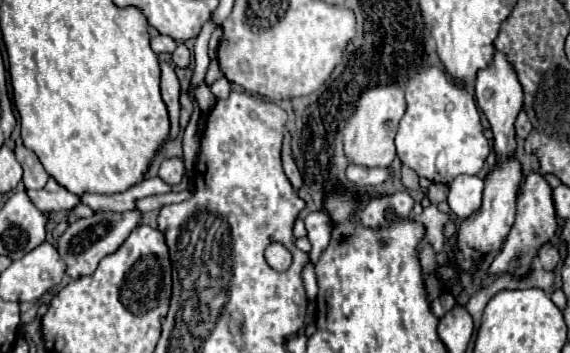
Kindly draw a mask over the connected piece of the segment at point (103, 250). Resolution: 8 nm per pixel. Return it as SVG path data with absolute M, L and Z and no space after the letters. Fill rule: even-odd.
M133 209L125 213L95 213L93 217L77 219L75 223L71 223L57 239L57 251L67 267L67 275L71 279L93 275L99 261L105 255L113 253L125 241L125 237L137 227L139 219L141 219L141 211Z

